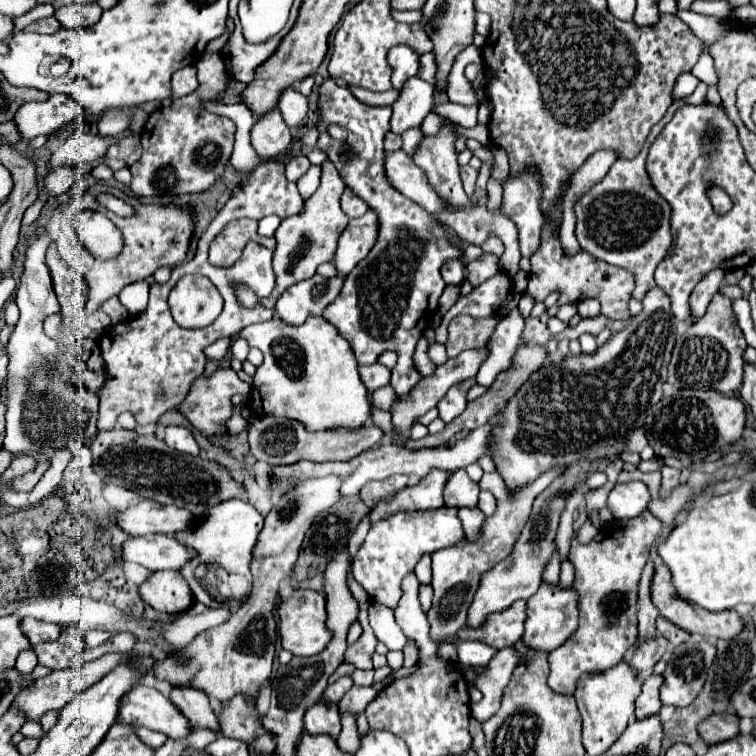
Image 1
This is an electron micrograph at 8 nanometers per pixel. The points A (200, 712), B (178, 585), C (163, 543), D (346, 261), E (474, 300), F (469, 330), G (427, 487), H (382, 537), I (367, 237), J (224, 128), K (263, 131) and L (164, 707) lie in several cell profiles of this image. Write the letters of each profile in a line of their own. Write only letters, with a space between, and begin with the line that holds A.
A
B
C
D I
E
F
G
H
J
K
L

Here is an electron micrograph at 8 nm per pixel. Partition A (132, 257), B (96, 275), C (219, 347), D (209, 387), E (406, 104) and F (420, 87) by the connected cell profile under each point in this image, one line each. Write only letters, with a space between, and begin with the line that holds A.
A B
C
D
E F

